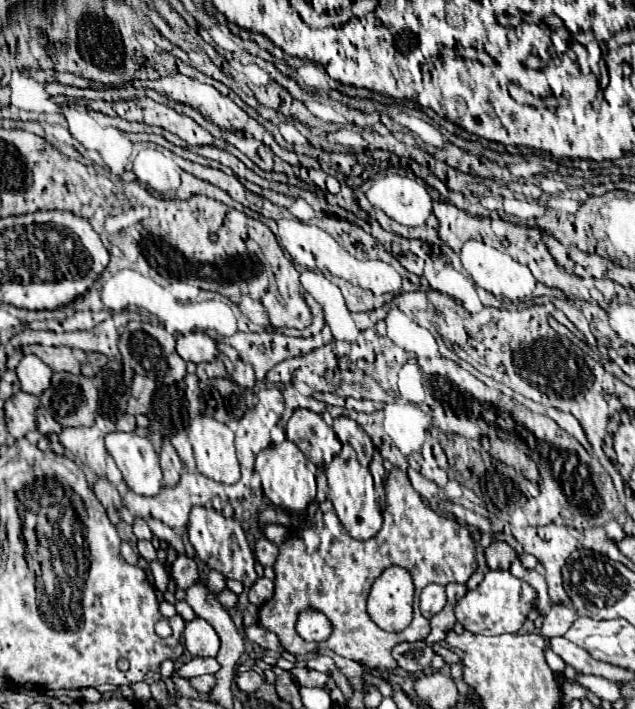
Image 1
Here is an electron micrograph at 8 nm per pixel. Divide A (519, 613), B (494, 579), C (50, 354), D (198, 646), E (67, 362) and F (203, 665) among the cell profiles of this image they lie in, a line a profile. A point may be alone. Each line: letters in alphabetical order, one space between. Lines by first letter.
A B
C E
D
F

